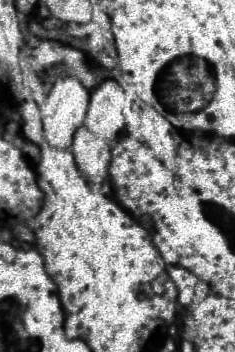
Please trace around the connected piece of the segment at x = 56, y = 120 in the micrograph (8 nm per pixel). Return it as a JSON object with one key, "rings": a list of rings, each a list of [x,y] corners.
{"rings":[[[72,76],[60,78],[52,84],[40,108],[44,140],[48,146],[60,150],[70,148],[74,132],[84,124],[88,100],[90,90]]]}

